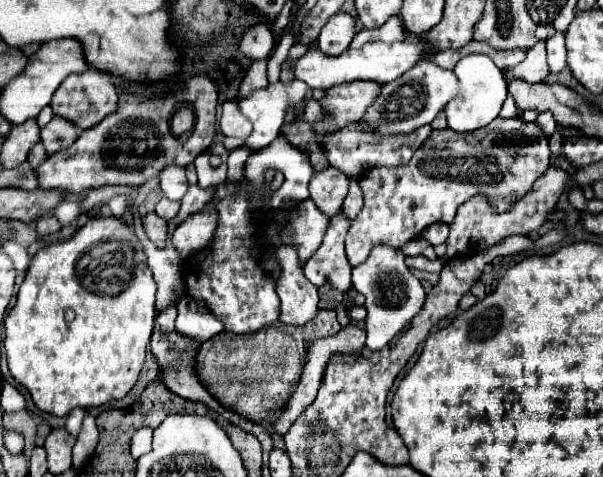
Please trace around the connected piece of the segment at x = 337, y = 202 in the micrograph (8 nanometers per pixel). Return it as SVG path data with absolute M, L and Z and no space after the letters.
M328 167L320 173L314 173L314 179L310 181L310 199L324 215L334 217L342 209L342 203L348 195L348 185L350 179L342 175L342 171Z

